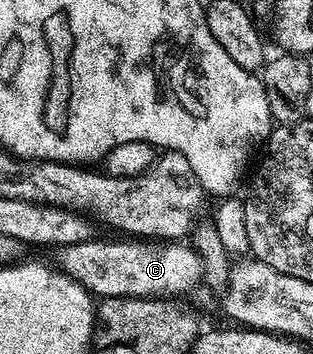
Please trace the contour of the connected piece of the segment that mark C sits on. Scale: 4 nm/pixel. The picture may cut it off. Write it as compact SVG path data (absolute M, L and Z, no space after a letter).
M88 239L77 243L76 245L62 246L61 253L63 253L62 266L69 272L76 280L83 282L88 290L96 298L99 299L122 299L124 297L146 297L148 299L175 299L180 295L178 293L187 293L196 284L197 286L203 279L203 260L190 244L180 243L179 241L164 241L160 243L155 239L119 239L123 241L95 241L96 239Z

